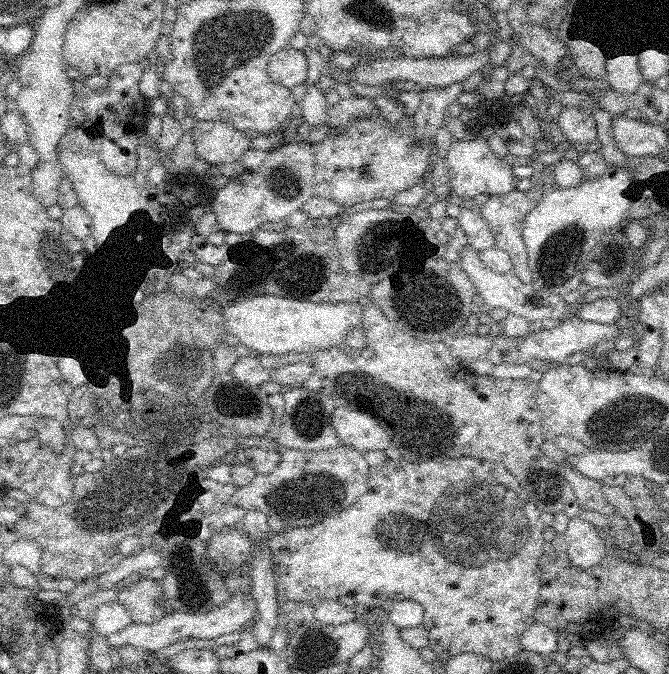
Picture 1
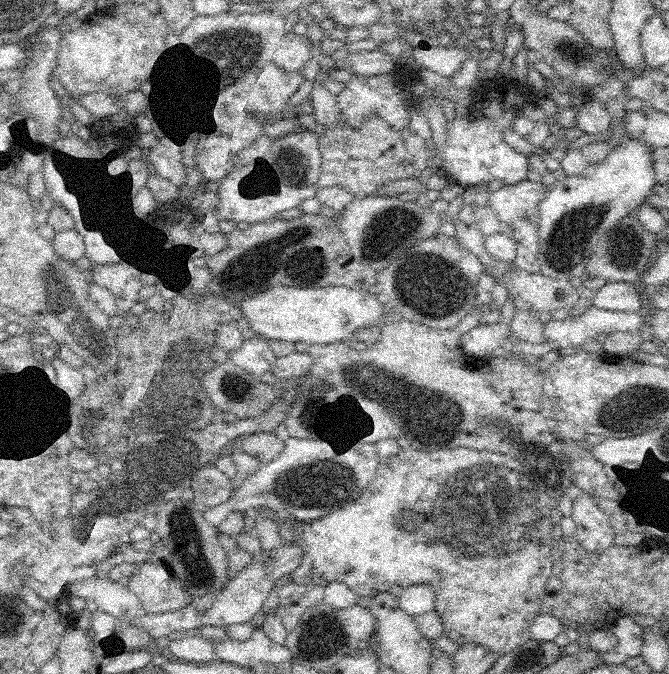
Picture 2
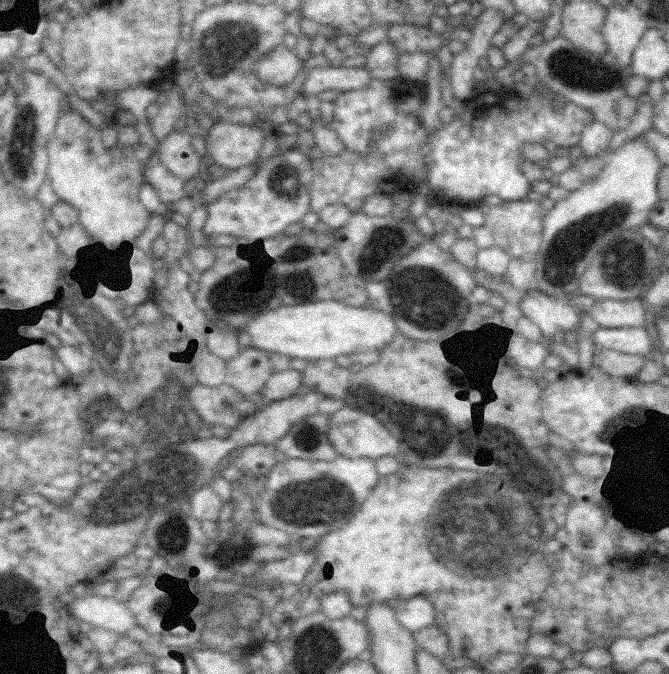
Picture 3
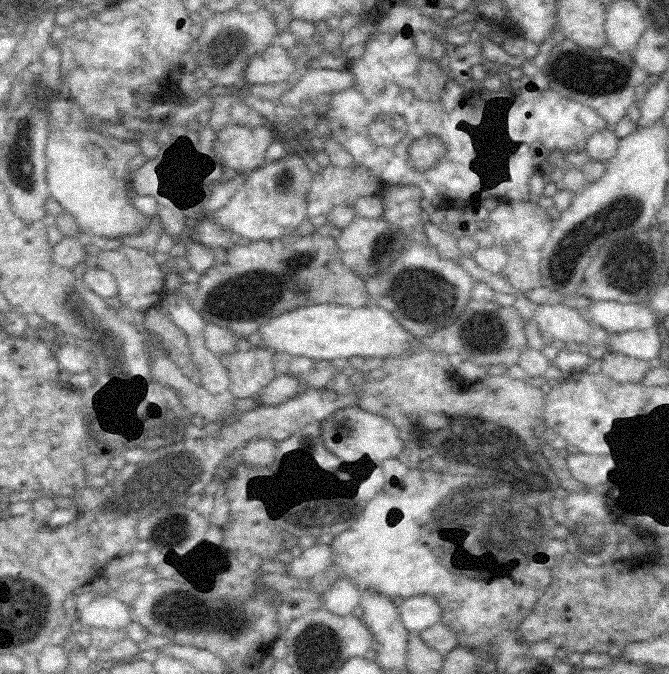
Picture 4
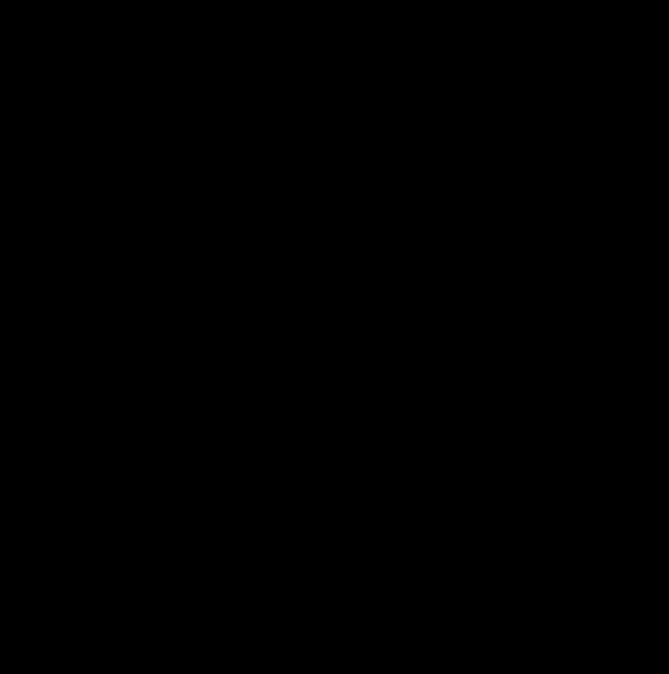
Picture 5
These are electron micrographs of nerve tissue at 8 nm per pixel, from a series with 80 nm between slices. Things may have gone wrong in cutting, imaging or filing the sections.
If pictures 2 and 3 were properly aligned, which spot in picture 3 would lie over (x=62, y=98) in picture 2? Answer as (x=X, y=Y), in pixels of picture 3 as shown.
(x=68, y=84)

